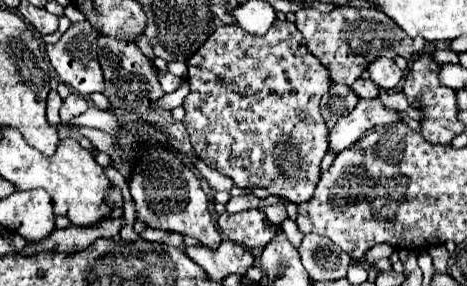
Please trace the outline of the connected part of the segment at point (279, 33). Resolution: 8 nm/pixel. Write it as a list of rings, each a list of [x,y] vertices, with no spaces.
[[[276,20],[270,30],[264,36],[250,36],[248,32],[242,32],[242,28],[234,26],[222,26],[218,28],[208,40],[206,44],[202,44],[202,48],[188,60],[188,80],[190,80],[190,92],[184,98],[184,110],[186,116],[182,120],[182,124],[186,126],[188,134],[190,134],[190,142],[192,148],[196,152],[196,156],[206,162],[210,168],[218,170],[220,174],[226,174],[234,180],[236,186],[240,188],[266,188],[270,194],[282,196],[294,204],[302,204],[308,202],[314,196],[314,188],[320,180],[320,160],[326,154],[326,140],[328,140],[328,128],[320,116],[320,98],[328,92],[330,88],[330,78],[326,76],[326,68],[322,68],[322,64],[318,64],[318,60],[314,60],[314,56],[310,56],[302,34],[298,32],[298,28],[288,22],[288,20]]]

